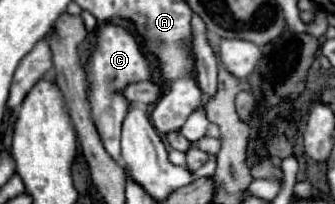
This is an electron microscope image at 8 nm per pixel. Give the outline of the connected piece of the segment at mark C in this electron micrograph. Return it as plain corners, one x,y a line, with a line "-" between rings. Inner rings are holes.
103,24
95,32
97,36
97,48
89,58
89,68
87,68
87,80
89,80
89,100
91,100
91,116
95,120
95,126
99,130
99,136
105,144
105,150
115,158
115,162
121,162
121,122
127,114
129,102
117,94
119,88
123,88
129,82
141,82
149,78
149,62
147,56
141,52
137,40
133,34
129,34
121,26
113,24

